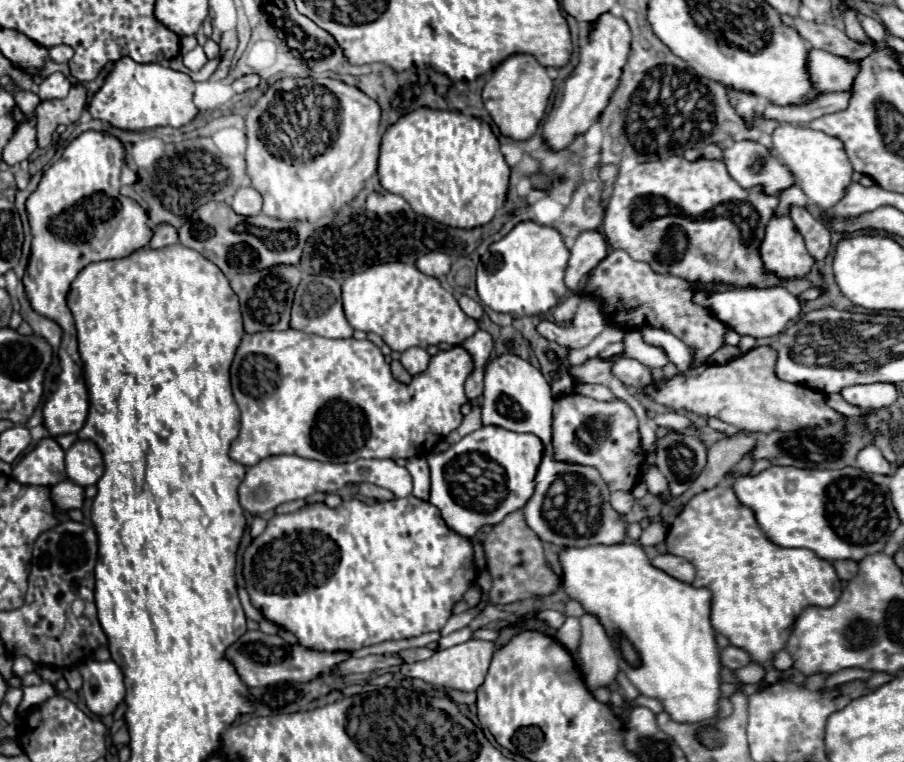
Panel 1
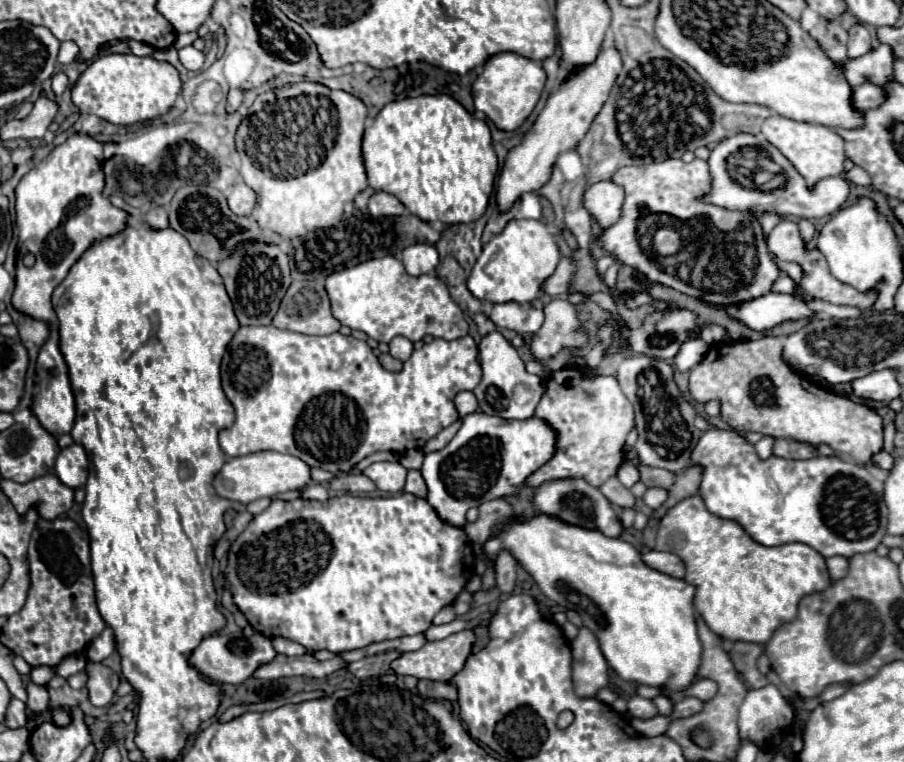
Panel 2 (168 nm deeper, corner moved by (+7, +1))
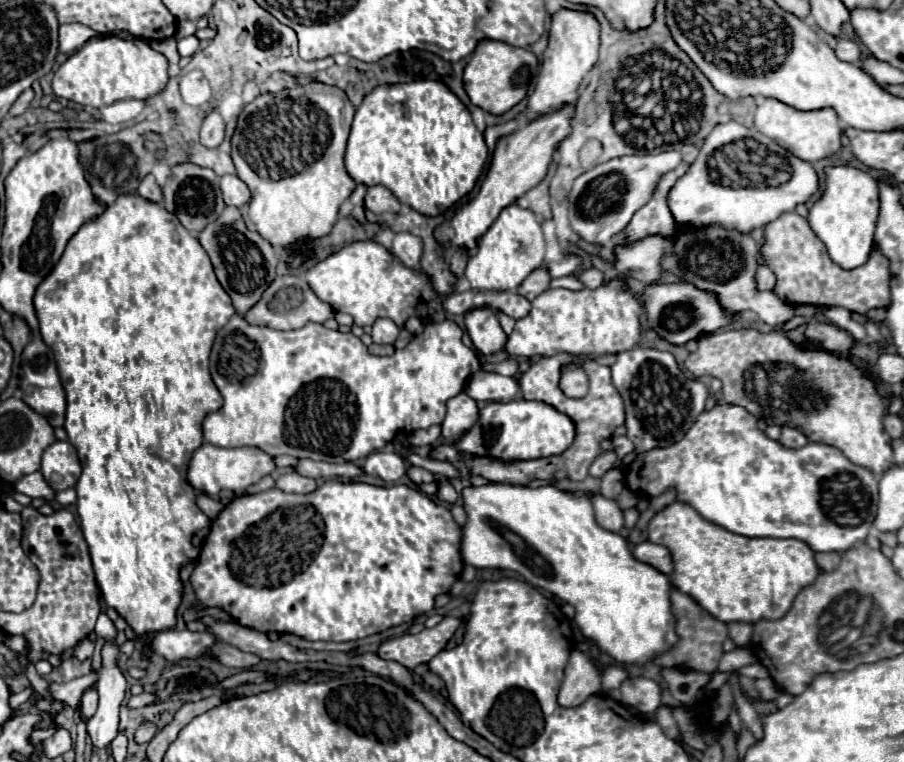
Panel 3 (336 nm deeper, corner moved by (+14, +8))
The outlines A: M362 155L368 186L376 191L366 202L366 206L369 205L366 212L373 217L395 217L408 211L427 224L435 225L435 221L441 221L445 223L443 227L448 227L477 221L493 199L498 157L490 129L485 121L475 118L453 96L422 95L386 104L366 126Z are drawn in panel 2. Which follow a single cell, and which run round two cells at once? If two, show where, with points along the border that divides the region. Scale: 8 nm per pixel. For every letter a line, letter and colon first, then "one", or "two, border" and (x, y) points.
A: two, border (376, 191), (389, 192), (407, 210)

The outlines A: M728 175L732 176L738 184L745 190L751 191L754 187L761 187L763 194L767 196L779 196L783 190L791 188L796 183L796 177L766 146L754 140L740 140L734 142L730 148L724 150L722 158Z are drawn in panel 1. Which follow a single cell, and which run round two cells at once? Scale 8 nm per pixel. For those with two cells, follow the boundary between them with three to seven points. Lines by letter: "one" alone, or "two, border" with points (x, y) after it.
A: one

